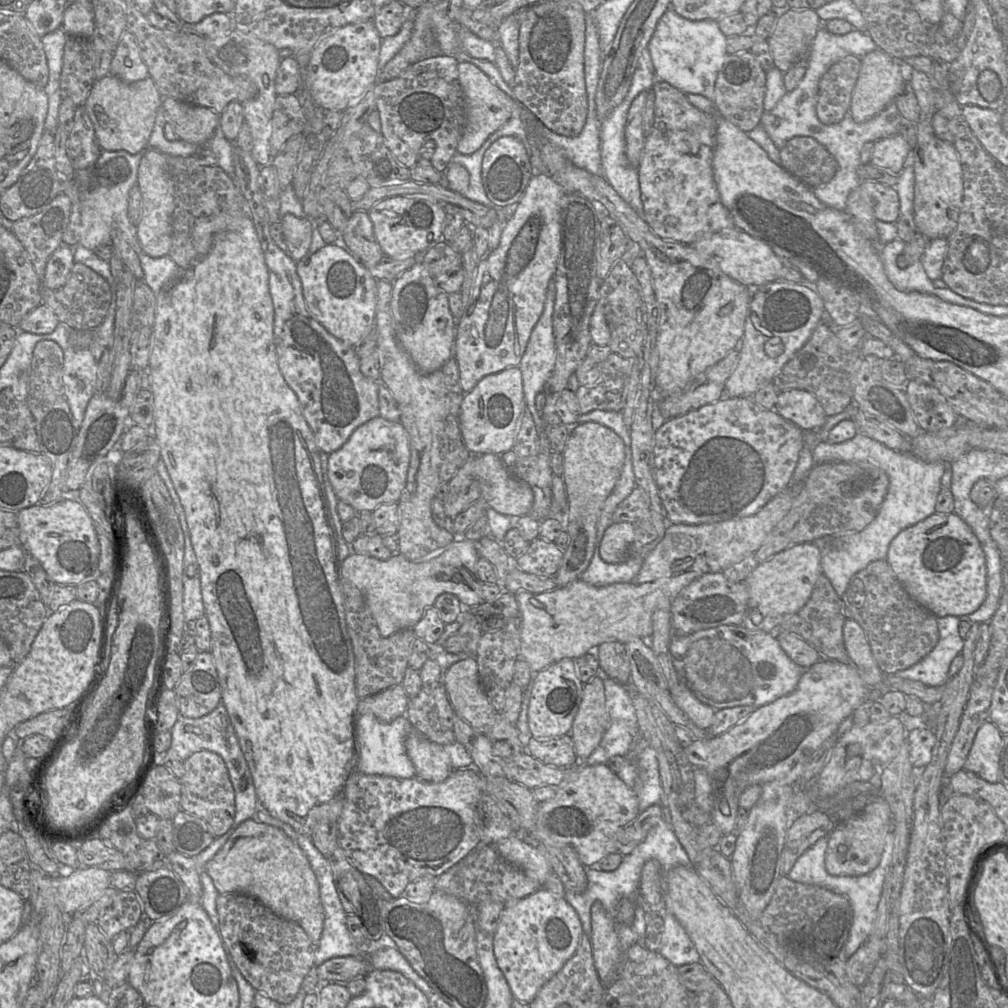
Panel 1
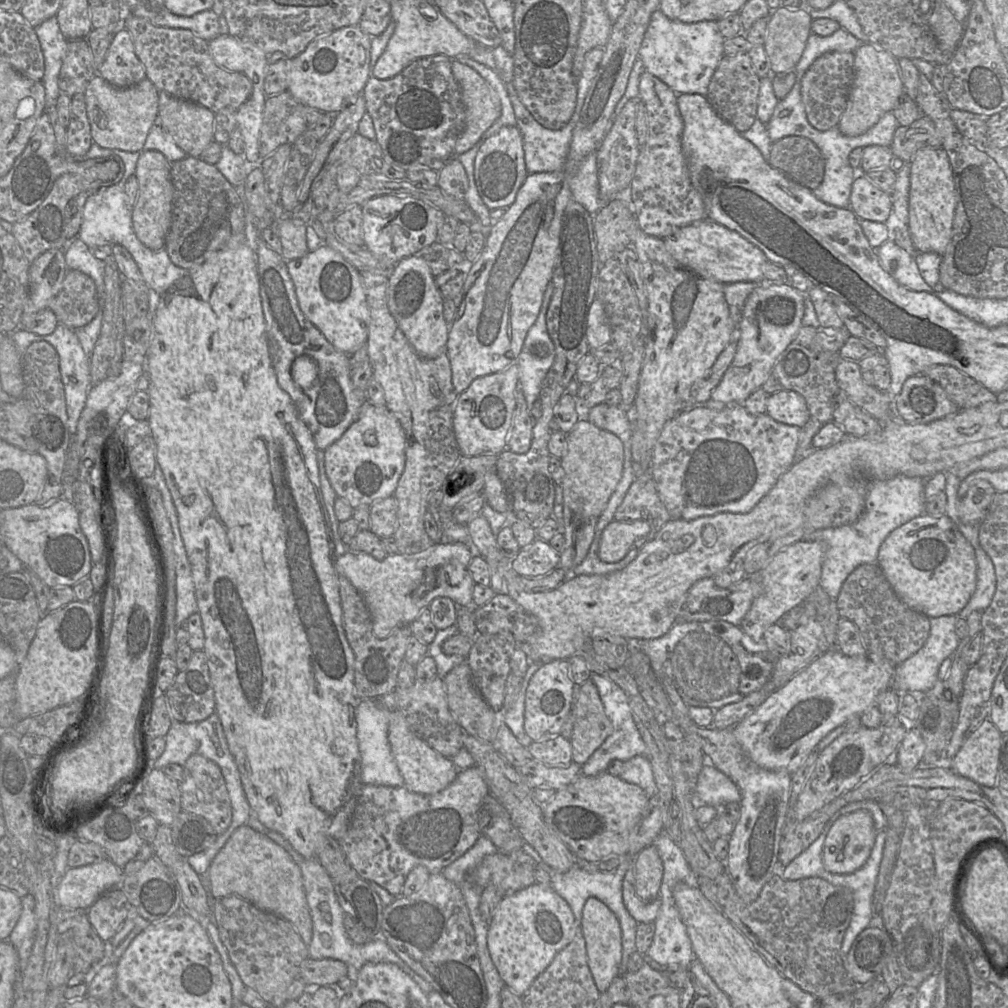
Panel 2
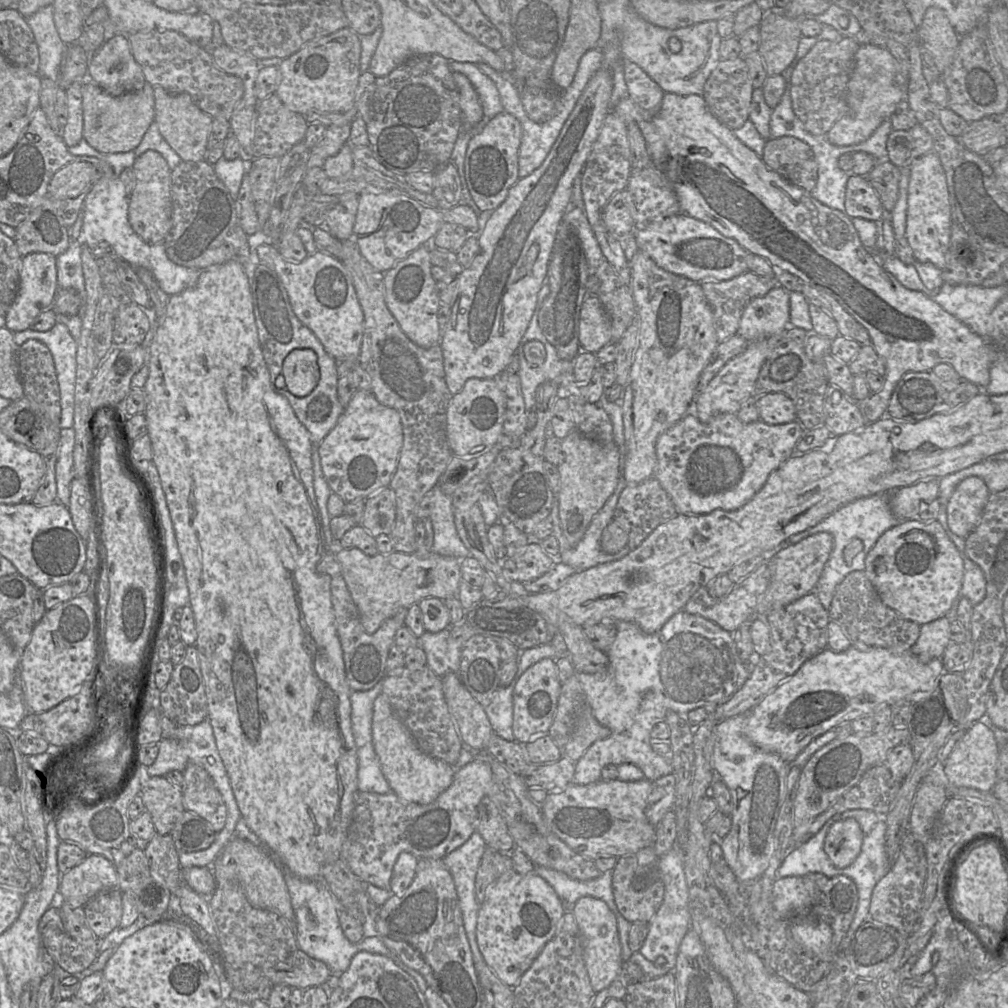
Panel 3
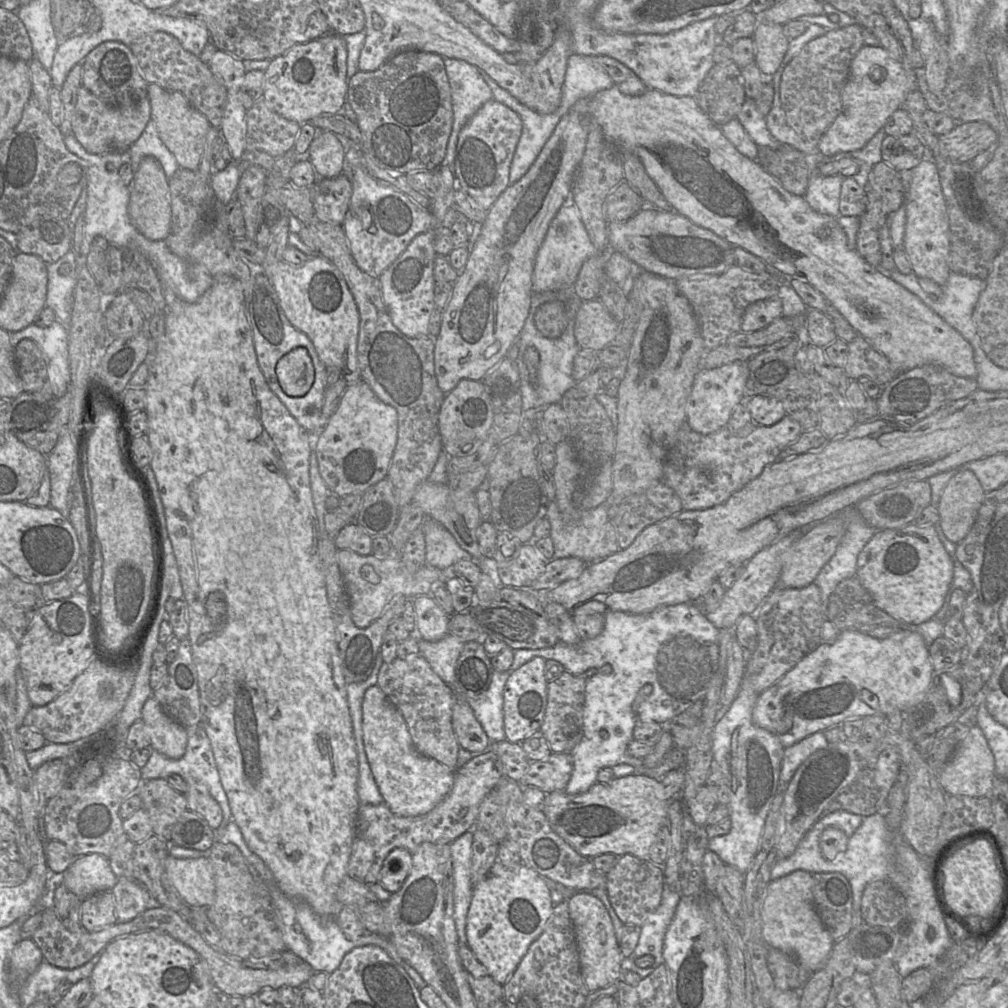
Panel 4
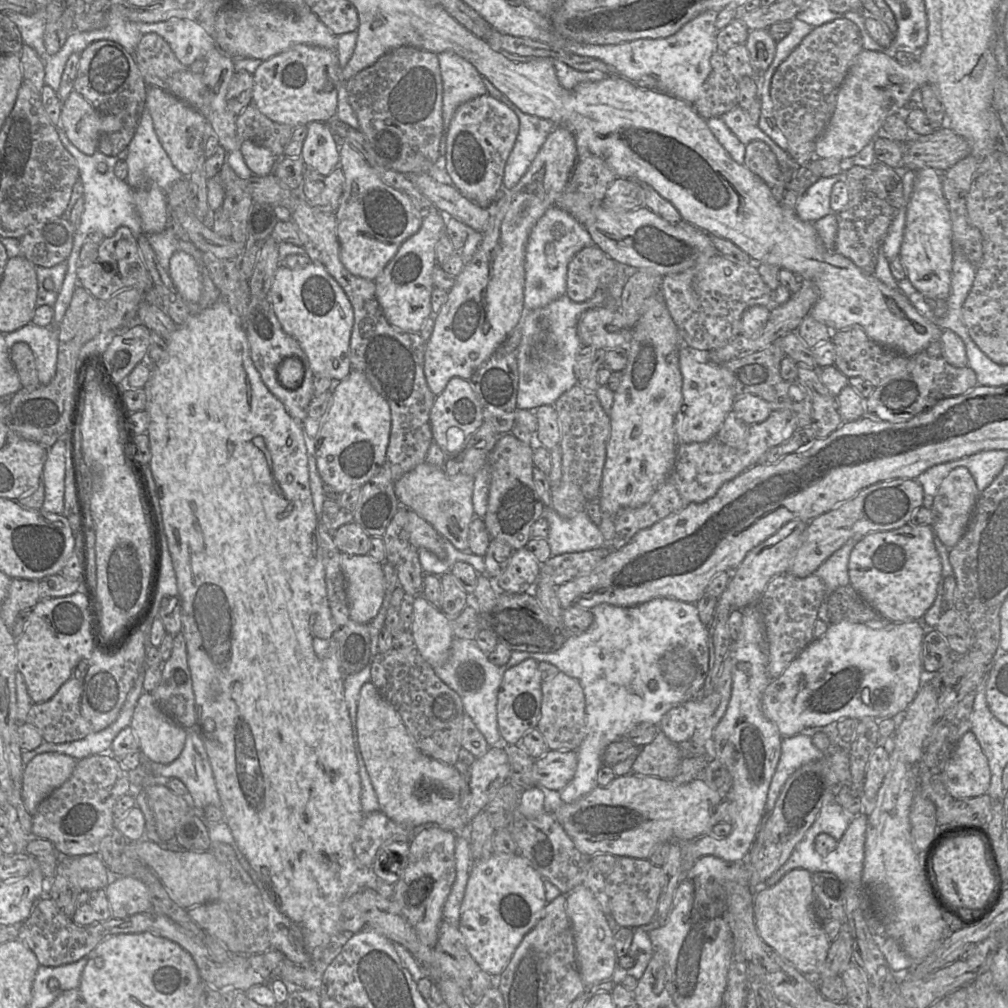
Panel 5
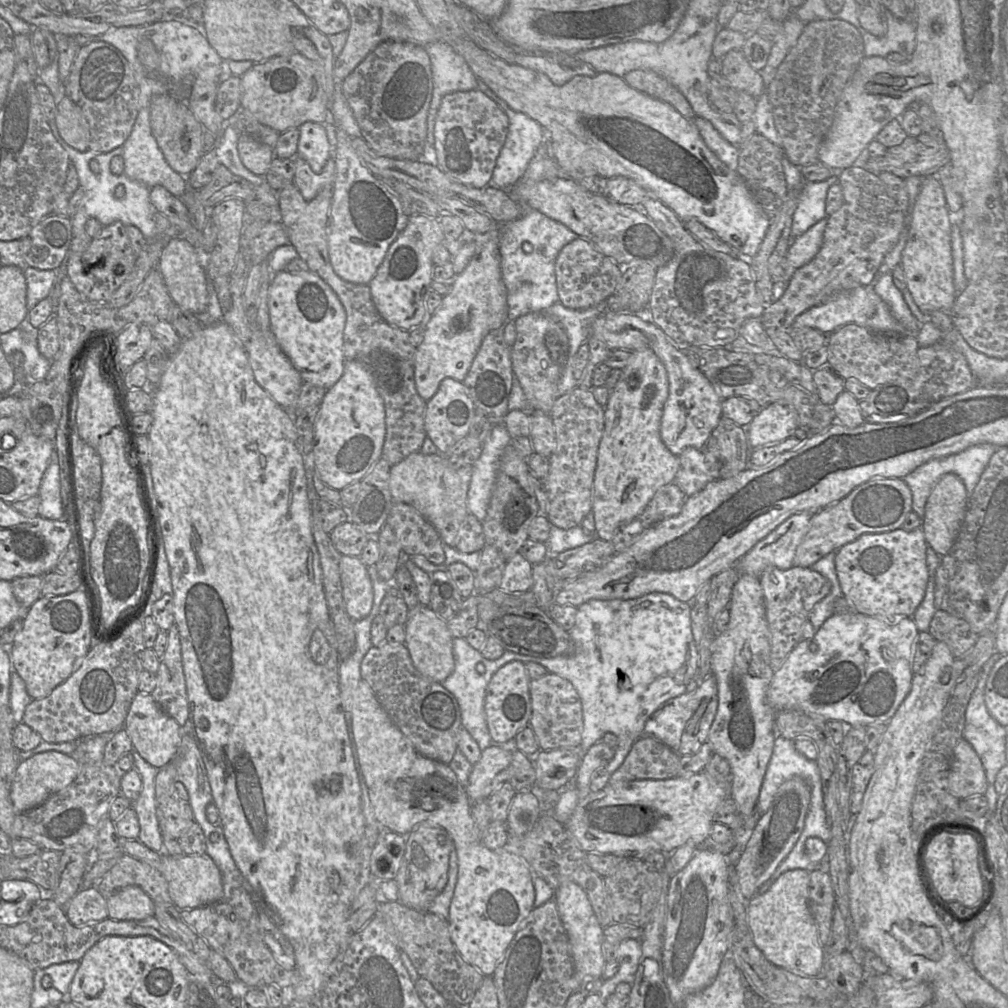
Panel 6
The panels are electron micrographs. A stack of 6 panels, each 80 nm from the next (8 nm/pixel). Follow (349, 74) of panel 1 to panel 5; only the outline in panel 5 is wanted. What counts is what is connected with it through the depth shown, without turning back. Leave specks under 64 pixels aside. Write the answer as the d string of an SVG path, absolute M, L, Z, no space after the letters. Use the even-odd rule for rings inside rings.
M307 44L295 45L257 67L252 74L252 103L270 120L293 128L311 122L327 124L336 117L338 92L344 85L340 71L336 51Z

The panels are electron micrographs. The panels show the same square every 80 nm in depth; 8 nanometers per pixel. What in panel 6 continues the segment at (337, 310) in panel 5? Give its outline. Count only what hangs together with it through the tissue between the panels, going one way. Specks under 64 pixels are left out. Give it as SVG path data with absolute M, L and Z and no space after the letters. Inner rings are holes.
M284 269L271 277L268 310L270 330L300 373L302 383L332 387L341 378L346 362L343 349L346 312L331 287L309 270L290 273Z

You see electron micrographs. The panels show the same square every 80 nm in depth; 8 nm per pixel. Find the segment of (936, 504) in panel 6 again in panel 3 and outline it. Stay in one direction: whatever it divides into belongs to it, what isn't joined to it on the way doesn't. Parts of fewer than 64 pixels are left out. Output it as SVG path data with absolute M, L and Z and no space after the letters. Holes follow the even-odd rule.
M970 476L963 479L945 506L948 530L966 538L977 526L989 495L981 478Z

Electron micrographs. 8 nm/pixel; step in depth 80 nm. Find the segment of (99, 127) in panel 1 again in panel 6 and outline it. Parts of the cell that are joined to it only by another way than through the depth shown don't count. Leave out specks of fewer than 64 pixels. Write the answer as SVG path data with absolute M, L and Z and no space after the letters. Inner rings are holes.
M68 97L57 104L54 120L60 136L72 148L86 152L89 150L89 130L81 109Z

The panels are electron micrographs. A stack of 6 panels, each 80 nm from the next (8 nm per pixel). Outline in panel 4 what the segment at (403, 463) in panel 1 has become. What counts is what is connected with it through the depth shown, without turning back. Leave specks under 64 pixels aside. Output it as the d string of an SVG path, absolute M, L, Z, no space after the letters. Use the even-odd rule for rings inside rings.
M363 380L348 384L336 411L318 437L319 472L332 494L360 493L387 478L398 436L396 409L381 401Z

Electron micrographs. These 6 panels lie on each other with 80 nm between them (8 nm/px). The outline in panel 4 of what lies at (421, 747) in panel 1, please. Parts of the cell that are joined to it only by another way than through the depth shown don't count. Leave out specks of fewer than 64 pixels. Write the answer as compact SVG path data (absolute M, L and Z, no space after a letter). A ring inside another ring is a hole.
M377 685L365 691L362 730L364 749L372 775L383 803L391 812L403 817L423 815L449 794L454 784L455 769L417 751L403 716Z

